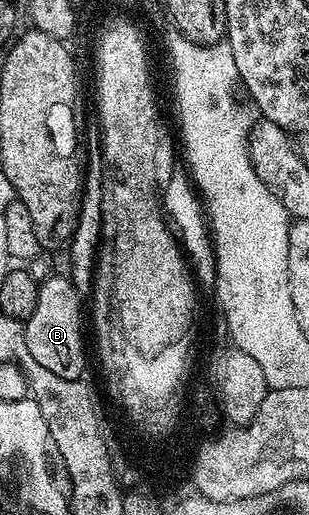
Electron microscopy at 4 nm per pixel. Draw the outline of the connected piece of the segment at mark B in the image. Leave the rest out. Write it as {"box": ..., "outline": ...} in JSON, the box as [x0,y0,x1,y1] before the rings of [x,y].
{"box":[23,275,87,381],"outline":[[[53,275],[39,282],[37,291],[37,307],[33,307],[33,315],[25,323],[23,334],[29,347],[29,355],[45,367],[45,371],[53,371],[53,375],[64,377],[67,381],[78,381],[84,376],[83,368],[87,365],[87,353],[83,350],[83,313],[85,317],[85,301],[77,295],[71,278],[67,275]]]}

